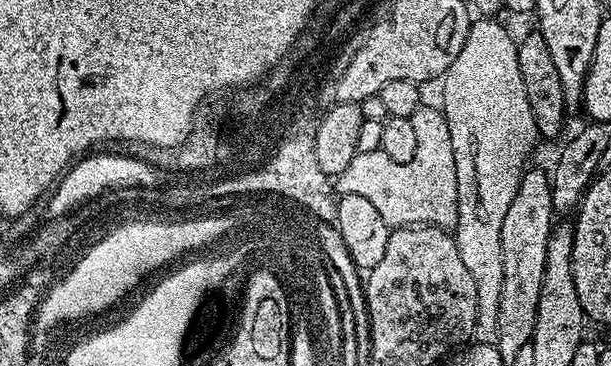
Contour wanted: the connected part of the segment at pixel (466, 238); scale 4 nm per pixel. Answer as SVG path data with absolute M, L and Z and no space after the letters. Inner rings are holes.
M481 16L470 25L467 32L467 40L463 44L463 52L455 56L451 68L443 76L441 86L441 102L439 109L447 120L447 132L451 132L451 152L455 152L455 180L457 181L457 191L459 200L457 201L457 224L455 227L455 237L459 256L463 259L463 265L467 272L471 272L471 280L475 280L475 300L477 301L477 315L475 316L475 328L473 338L477 342L496 343L496 313L499 310L499 292L503 288L503 248L499 240L499 232L503 232L503 216L507 216L507 208L511 208L511 200L515 200L515 192L519 192L519 180L525 175L529 153L533 150L533 145L539 142L539 135L535 128L535 116L531 116L531 104L527 104L527 92L523 89L523 76L519 76L519 56L517 55L517 42L509 35L509 30L499 23L493 22L492 17Z

